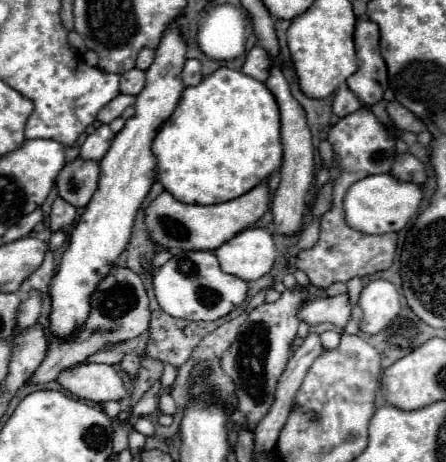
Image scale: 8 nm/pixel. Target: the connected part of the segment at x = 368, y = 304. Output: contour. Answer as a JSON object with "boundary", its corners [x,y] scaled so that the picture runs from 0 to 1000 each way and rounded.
{"boundary":[[[836,604],[814,621],[805,660],[814,669],[809,716],[836,725],[863,712],[895,677],[895,634],[868,604]]]}

